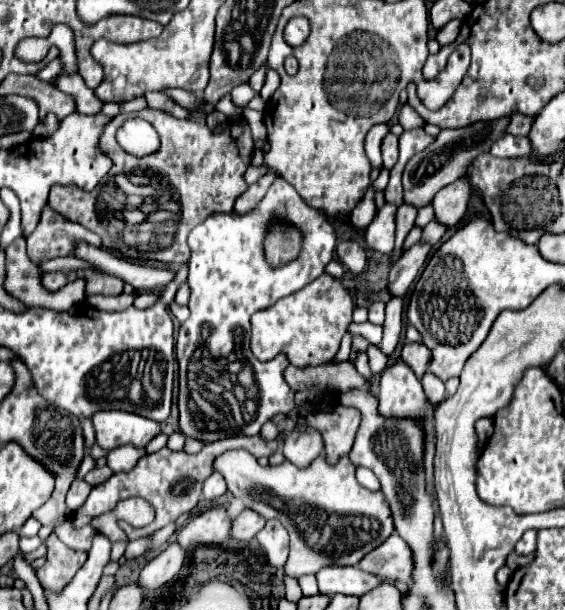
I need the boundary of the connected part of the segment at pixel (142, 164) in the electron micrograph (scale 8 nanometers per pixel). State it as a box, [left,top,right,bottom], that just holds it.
[100,108,253,260]

